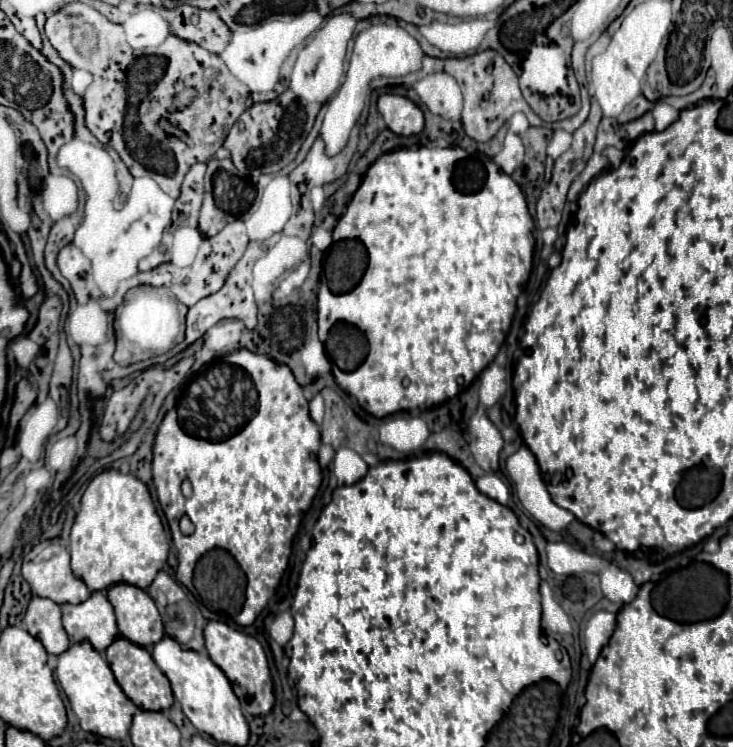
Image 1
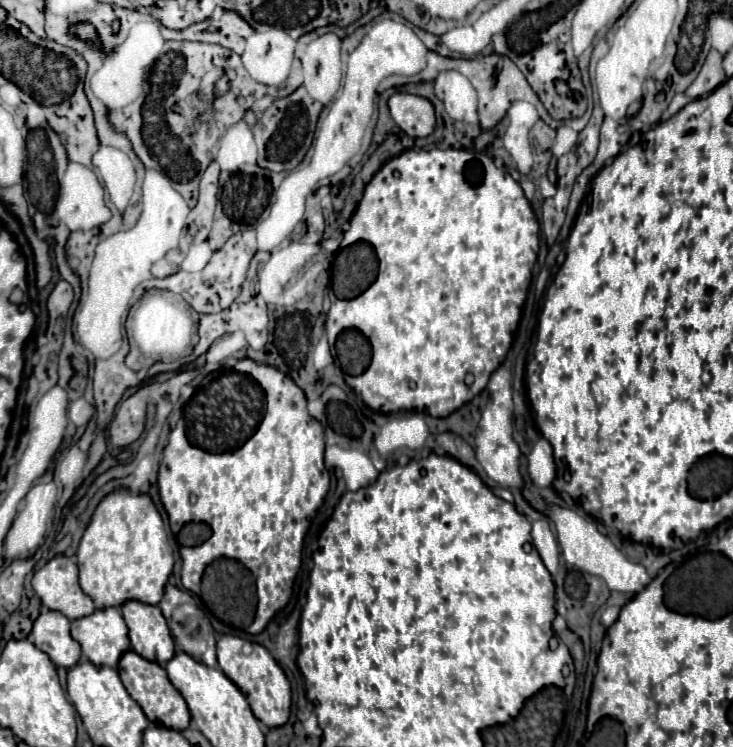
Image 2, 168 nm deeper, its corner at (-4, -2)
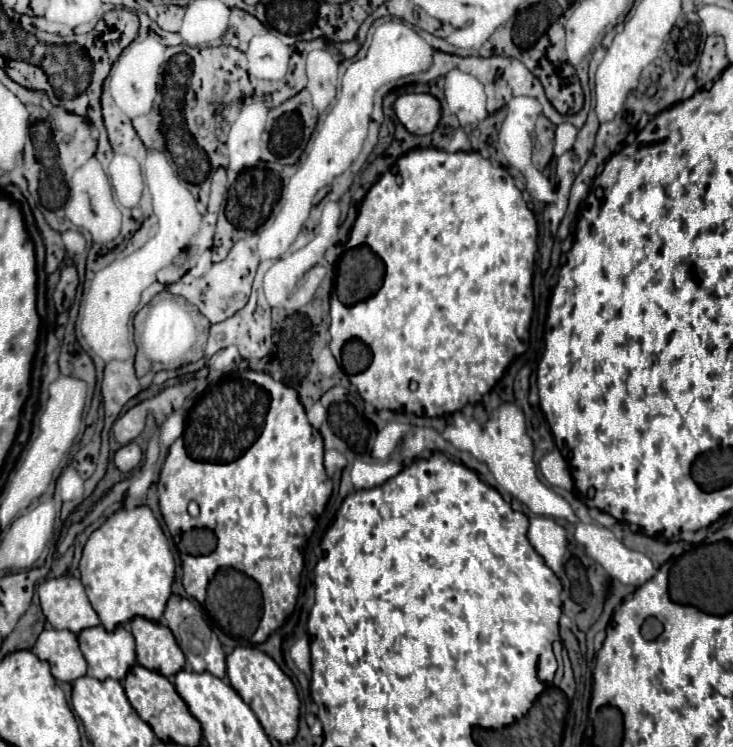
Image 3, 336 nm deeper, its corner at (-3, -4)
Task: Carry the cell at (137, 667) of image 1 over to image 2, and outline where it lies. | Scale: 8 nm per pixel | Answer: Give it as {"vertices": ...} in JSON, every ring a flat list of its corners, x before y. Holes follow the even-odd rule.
{"vertices":[[128,650,128,652,120,658,120,662,118,662,116,668,118,668,118,674,120,674,120,680,122,680,124,688,126,688,128,694,138,702,138,706,144,710,146,718,148,718,152,724,168,726,168,728,174,728,174,730,184,730,184,728,190,724,190,712,188,712,188,708,184,706,184,698,182,698,180,692,170,684,168,676,166,676,166,670,164,670,158,662,140,658,136,652]]}

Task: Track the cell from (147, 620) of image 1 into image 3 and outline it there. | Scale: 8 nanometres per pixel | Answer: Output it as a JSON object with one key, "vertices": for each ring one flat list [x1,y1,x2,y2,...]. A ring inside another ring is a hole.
{"vertices":[[137,616,131,620,131,632,137,644,137,662,143,668,167,678,173,678,185,668,185,654,167,626]]}

